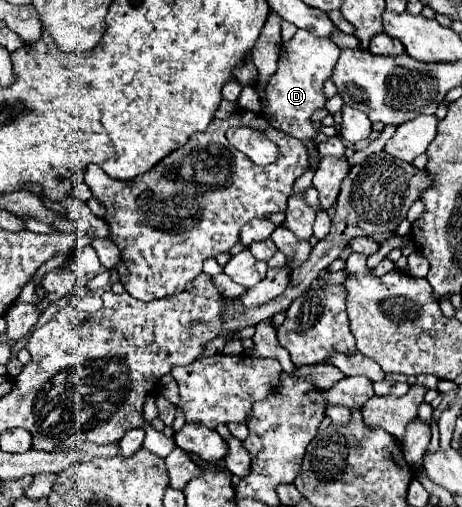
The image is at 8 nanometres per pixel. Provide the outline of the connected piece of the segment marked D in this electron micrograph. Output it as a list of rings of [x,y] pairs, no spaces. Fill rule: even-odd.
[[[297,31],[287,43],[281,43],[279,59],[277,59],[277,71],[271,75],[267,81],[261,101],[261,113],[267,119],[273,129],[283,131],[295,139],[299,139],[307,147],[309,155],[309,167],[317,169],[317,131],[311,123],[311,115],[315,109],[325,107],[325,93],[323,93],[323,83],[331,77],[333,67],[339,59],[339,47],[331,39],[317,39],[309,31]]]

